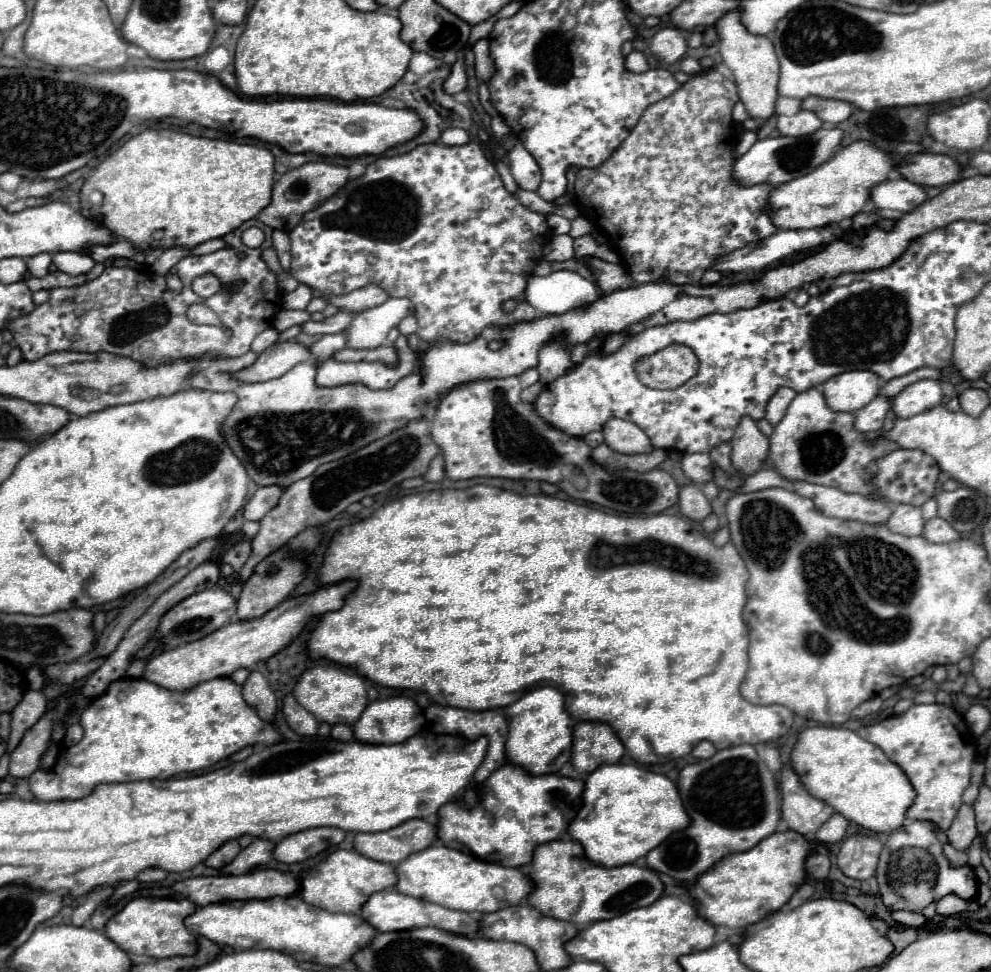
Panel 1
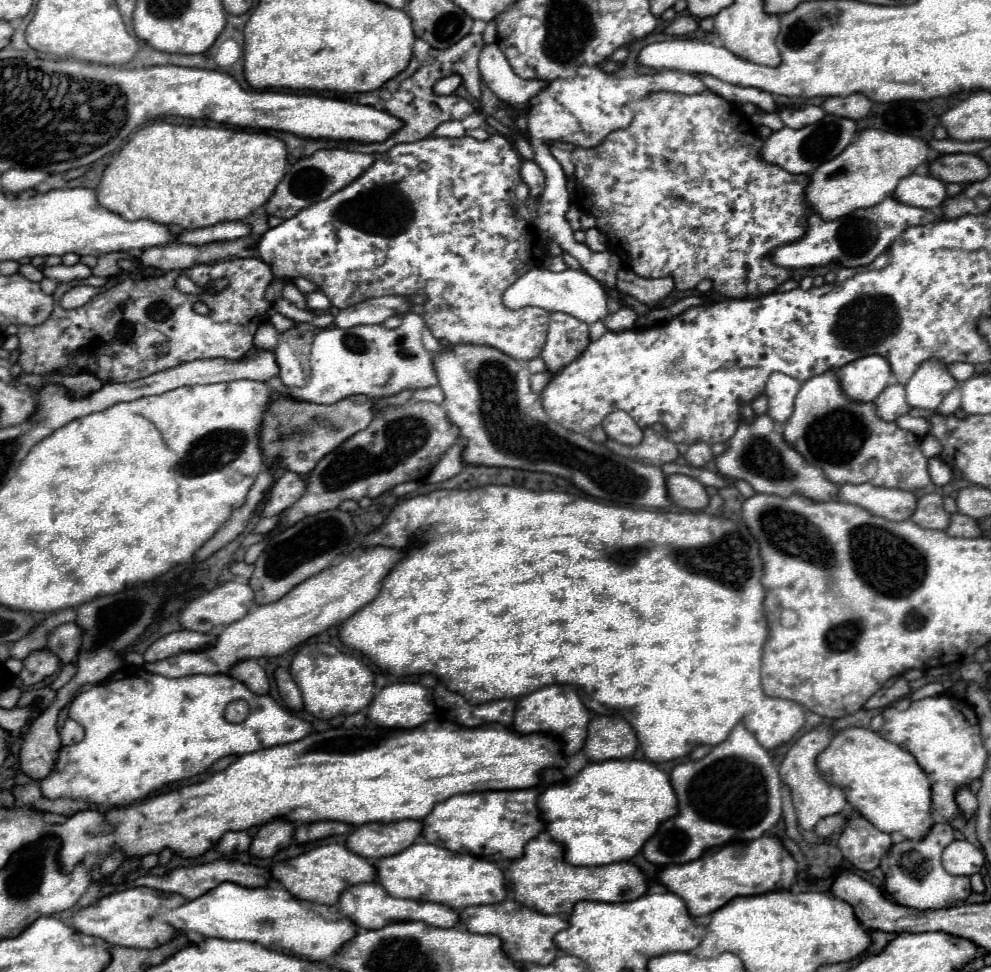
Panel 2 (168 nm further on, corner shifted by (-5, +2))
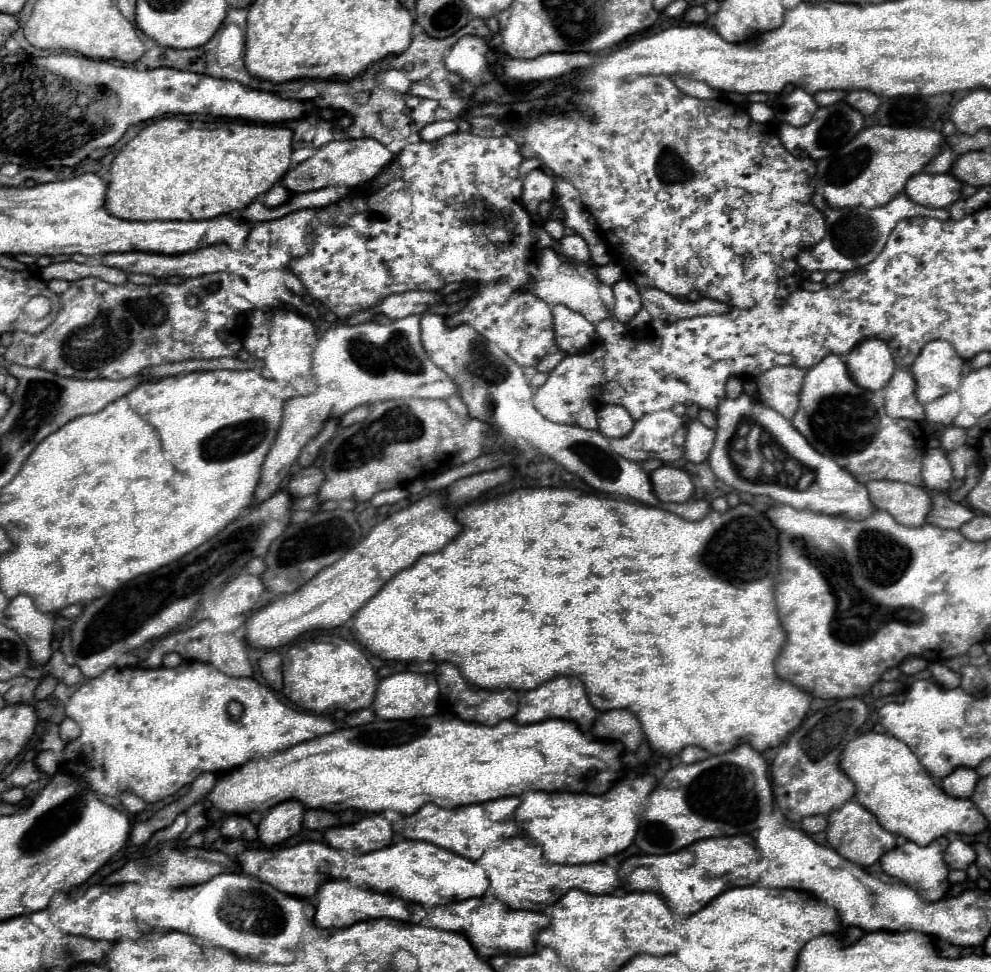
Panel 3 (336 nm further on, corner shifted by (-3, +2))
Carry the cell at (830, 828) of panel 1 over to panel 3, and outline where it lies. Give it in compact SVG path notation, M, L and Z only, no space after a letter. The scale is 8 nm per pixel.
M808 816L802 820L802 830L808 834L824 832L828 828L828 816Z

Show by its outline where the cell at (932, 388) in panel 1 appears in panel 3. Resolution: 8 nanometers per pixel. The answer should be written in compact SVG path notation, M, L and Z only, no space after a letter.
M946 340L928 342L910 366L914 380L918 380L918 400L922 404L956 390L970 370L974 370L970 361L962 360Z

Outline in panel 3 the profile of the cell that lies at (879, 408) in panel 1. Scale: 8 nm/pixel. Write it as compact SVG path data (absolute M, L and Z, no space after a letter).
M896 368L892 380L884 386L884 408L894 418L924 420L924 406L914 396L916 382L908 368Z

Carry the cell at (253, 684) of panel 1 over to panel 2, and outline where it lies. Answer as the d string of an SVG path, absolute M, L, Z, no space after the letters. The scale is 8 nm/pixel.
M244 660L244 662L236 664L236 668L232 668L230 676L240 680L242 684L246 684L258 696L270 694L270 680L268 680L264 668L260 668L256 660Z

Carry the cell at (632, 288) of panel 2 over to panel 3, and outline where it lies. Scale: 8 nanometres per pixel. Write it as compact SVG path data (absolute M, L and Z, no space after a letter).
M646 288L642 292L642 306L650 312L652 318L662 318L668 322L704 316L704 314L724 314L730 310L728 304L710 298L700 298L696 302L680 302L658 288Z

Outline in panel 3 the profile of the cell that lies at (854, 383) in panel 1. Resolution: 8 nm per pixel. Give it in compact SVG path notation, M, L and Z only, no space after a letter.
M870 338L854 346L846 356L850 378L866 390L880 390L894 374L894 358L890 360L890 348L884 340Z

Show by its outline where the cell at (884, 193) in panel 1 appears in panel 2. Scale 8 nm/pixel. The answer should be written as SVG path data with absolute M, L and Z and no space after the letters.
M910 174L896 186L894 194L902 204L916 204L916 208L938 208L944 198L944 182L928 174Z

